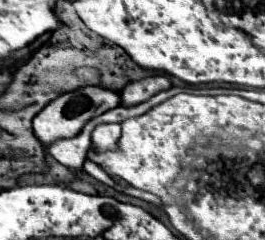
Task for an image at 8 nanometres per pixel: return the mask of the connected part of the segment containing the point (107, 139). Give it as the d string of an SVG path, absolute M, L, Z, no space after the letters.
M99 125L93 129L93 135L91 135L91 149L95 151L105 151L105 149L117 149L117 143L119 143L119 137L121 137L121 125Z

